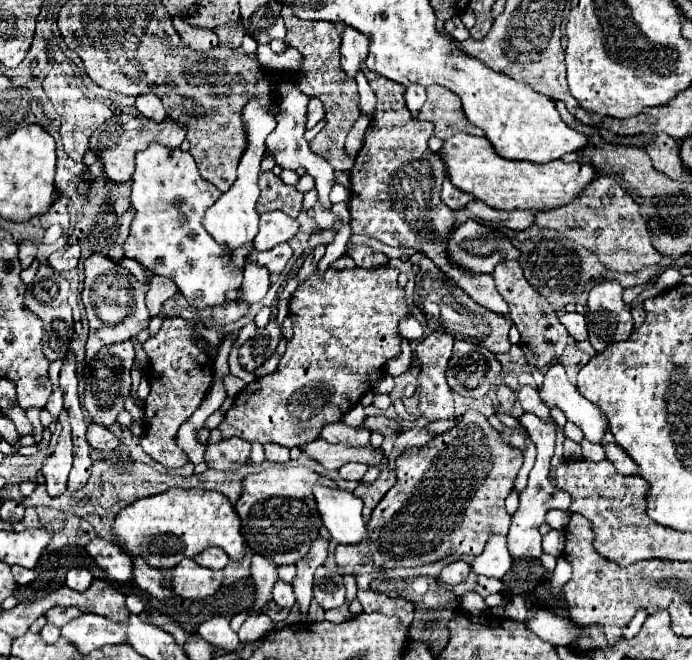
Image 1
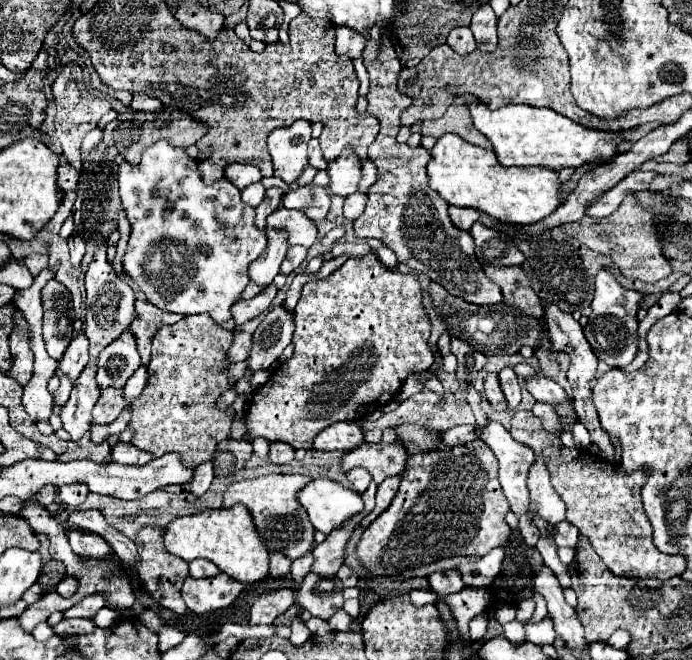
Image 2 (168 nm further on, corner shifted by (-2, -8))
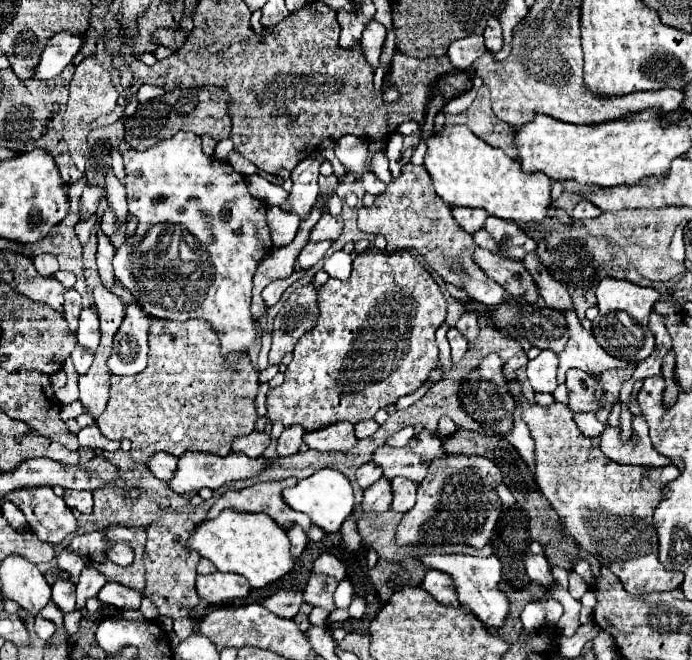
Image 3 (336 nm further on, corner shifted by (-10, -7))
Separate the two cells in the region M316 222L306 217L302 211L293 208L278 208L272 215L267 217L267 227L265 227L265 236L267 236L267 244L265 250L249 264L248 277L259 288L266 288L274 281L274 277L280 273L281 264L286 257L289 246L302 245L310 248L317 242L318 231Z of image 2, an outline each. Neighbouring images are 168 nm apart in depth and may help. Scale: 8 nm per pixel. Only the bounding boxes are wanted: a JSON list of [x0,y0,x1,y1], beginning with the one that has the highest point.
[[267,208,317,248],[248,227,288,288]]

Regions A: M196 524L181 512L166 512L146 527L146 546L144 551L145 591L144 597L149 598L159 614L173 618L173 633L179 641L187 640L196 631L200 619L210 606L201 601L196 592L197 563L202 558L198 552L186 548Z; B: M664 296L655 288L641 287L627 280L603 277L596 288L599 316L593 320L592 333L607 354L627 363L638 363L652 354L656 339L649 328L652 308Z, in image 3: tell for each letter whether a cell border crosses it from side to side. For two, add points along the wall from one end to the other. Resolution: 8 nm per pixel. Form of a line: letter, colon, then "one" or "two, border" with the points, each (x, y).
A: one
B: one

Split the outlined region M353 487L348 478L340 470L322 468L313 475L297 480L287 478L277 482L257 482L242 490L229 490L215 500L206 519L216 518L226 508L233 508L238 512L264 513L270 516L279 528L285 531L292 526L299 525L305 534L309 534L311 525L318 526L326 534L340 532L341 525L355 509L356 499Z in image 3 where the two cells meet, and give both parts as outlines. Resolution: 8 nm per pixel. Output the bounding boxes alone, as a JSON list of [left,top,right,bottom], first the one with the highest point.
[[282,467,356,534],[206,478,312,534]]

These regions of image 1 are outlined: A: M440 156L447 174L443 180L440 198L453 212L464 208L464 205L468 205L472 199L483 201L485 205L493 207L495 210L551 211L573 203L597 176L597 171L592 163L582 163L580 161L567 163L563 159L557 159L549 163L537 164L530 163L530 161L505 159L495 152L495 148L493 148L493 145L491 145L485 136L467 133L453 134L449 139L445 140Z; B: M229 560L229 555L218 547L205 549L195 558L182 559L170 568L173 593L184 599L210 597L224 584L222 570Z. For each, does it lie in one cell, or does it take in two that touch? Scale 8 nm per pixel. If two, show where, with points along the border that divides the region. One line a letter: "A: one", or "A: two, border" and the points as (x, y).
A: two, border (447, 174), (449, 180), (460, 190), (468, 192), (475, 198)
B: two, border (194, 558), (202, 566), (221, 570)

